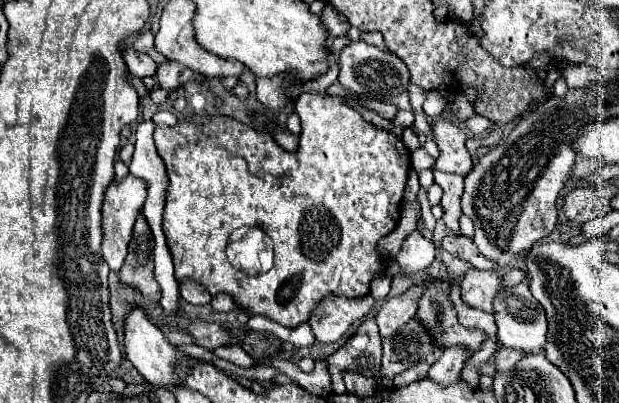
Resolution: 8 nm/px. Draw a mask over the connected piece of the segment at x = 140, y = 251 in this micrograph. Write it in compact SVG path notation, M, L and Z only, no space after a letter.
M142 212L134 224L128 256L120 268L120 280L124 284L132 284L144 298L152 302L160 300L160 286L152 272L152 230L148 228Z

